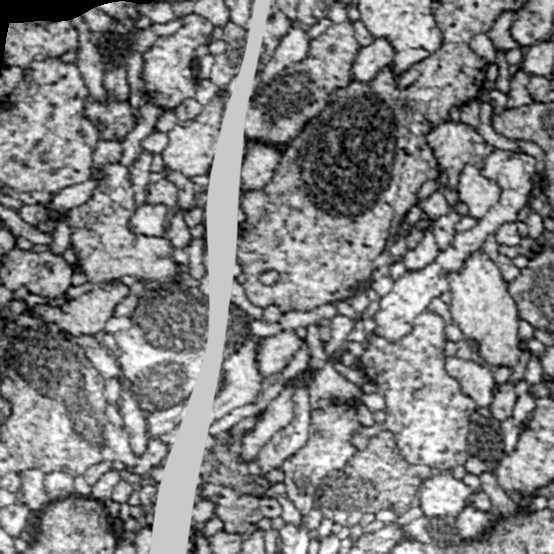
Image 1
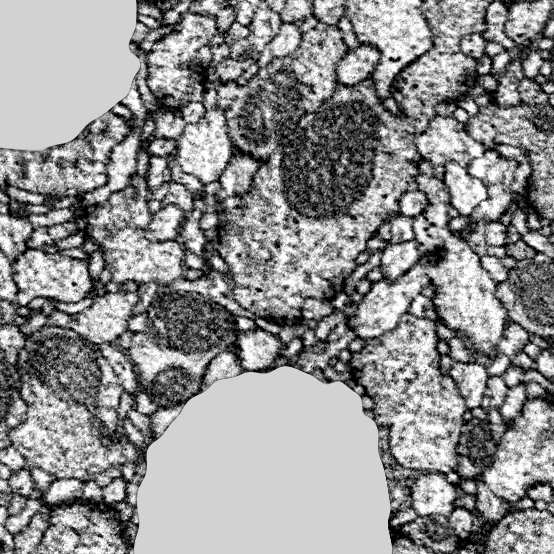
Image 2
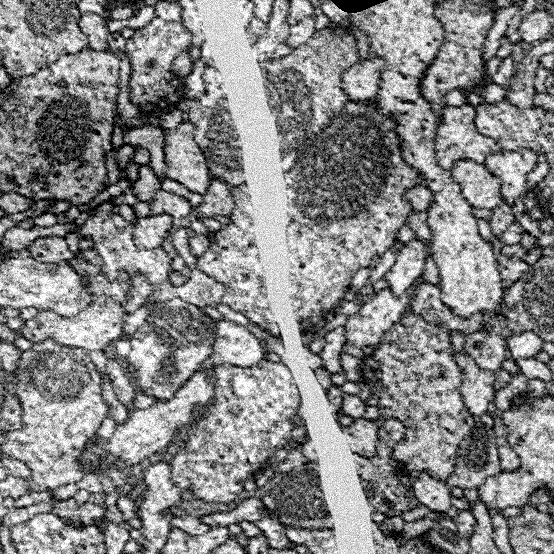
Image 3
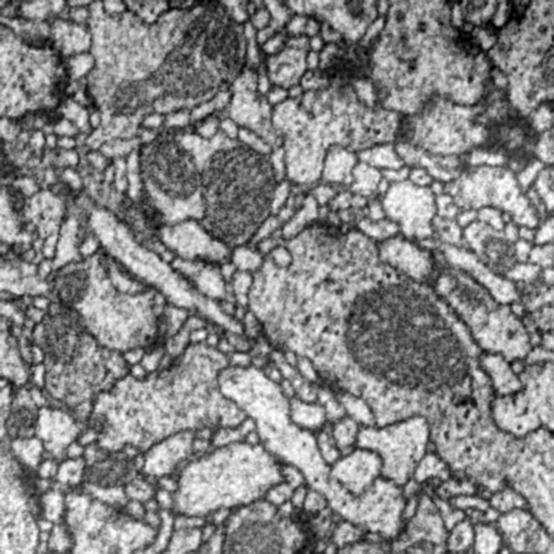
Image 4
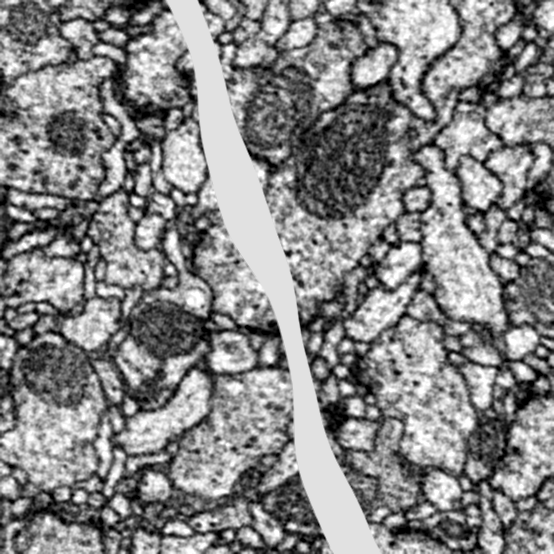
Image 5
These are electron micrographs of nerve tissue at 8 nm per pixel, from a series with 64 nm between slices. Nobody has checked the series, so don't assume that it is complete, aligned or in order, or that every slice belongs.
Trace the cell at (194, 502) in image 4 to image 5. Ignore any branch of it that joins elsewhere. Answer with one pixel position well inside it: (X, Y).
(469, 291)

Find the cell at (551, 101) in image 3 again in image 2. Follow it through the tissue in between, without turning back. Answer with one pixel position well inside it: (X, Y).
(531, 93)

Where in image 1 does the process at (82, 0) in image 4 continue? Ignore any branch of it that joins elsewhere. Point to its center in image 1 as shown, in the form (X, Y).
(4, 498)

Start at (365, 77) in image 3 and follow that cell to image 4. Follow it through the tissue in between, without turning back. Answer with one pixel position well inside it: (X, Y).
(503, 382)

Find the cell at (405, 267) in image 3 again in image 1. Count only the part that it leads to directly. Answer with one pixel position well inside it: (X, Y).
(427, 253)

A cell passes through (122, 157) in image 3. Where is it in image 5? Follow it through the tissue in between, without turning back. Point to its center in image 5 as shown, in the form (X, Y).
(153, 129)

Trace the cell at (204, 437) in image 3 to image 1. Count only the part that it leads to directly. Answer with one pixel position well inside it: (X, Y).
(295, 436)

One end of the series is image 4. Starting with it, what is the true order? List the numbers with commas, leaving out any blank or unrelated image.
4, 1, 2, 5, 3

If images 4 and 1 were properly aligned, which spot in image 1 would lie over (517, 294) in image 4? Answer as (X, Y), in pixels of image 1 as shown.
(292, 38)

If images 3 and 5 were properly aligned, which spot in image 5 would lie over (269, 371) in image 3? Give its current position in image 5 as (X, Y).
(262, 374)

